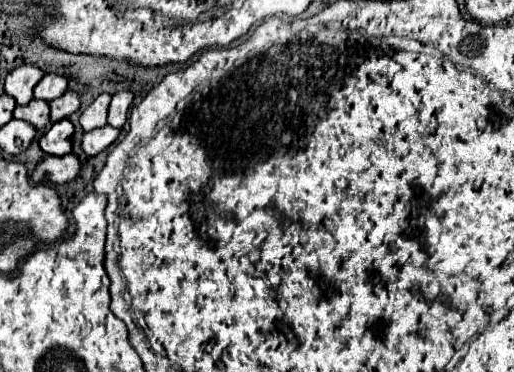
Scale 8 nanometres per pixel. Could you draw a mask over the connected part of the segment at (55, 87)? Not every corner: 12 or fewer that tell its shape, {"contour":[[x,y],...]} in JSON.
{"contour":[[47,73],[35,87],[35,99],[53,101],[67,91],[67,79]]}

